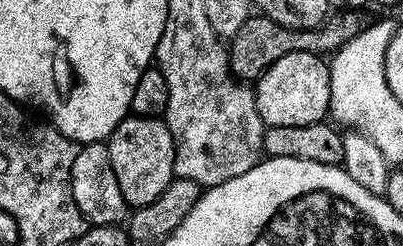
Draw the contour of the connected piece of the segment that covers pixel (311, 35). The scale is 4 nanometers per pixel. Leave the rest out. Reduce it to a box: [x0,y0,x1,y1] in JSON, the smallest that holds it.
[228,16,351,80]

